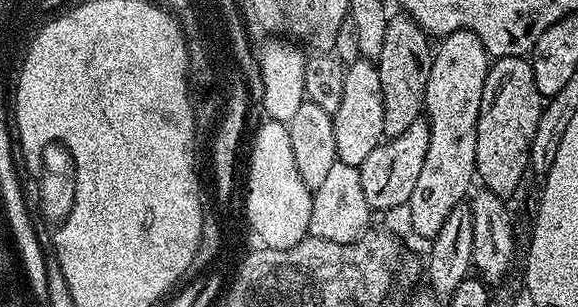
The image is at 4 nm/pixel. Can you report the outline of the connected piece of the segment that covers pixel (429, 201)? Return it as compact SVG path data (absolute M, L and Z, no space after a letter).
M455 31L442 36L440 43L443 44L440 47L438 44L433 51L423 98L425 118L431 124L429 153L425 153L425 166L417 177L413 197L405 204L405 211L411 214L412 229L424 241L435 238L441 225L445 225L445 217L449 217L472 190L471 179L473 183L476 178L477 117L481 113L481 93L489 66L489 56L477 33Z

